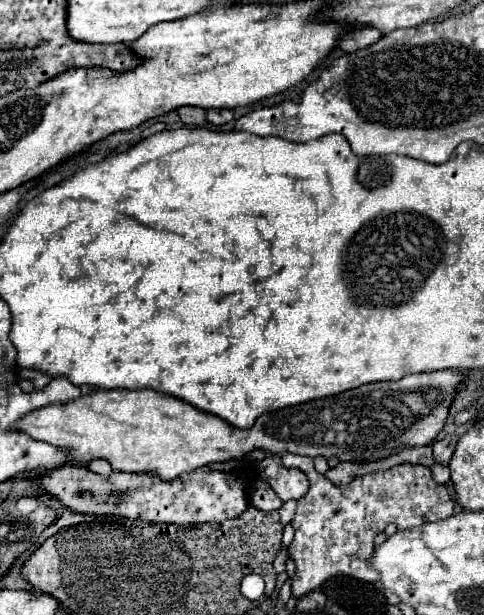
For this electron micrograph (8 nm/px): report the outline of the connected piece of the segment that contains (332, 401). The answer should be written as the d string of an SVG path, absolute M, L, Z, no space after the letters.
M439 370L439 372L423 372L423 374L409 374L407 378L401 378L397 382L373 382L363 384L359 388L341 392L337 396L311 400L305 404L297 404L291 408L283 408L271 414L263 414L255 420L251 428L237 430L225 420L205 414L187 402L181 402L179 398L161 394L161 392L149 392L149 390L97 390L95 394L79 396L73 402L67 404L49 404L49 408L35 410L23 420L17 422L17 428L27 432L31 438L59 446L59 448L71 448L73 460L79 464L85 464L93 458L105 458L113 466L113 470L121 472L153 472L161 476L163 480L173 480L185 472L195 472L197 468L211 464L211 462L225 462L231 458L237 458L245 452L251 452L255 448L269 450L275 454L281 454L285 450L301 456L315 458L325 456L337 456L339 460L349 462L373 462L389 458L391 454L401 452L407 446L425 446L431 444L437 434L441 432L447 412L453 400L453 394L457 386L461 384L463 374L455 370Z

